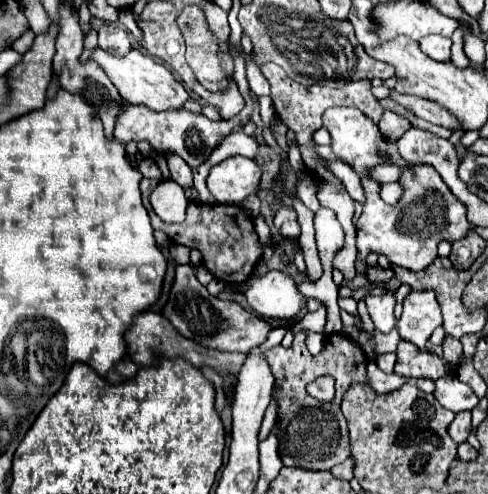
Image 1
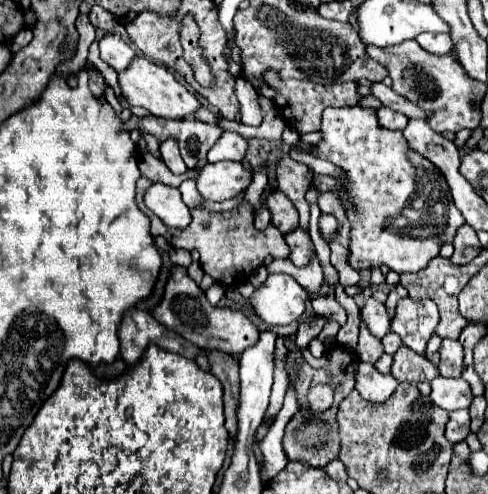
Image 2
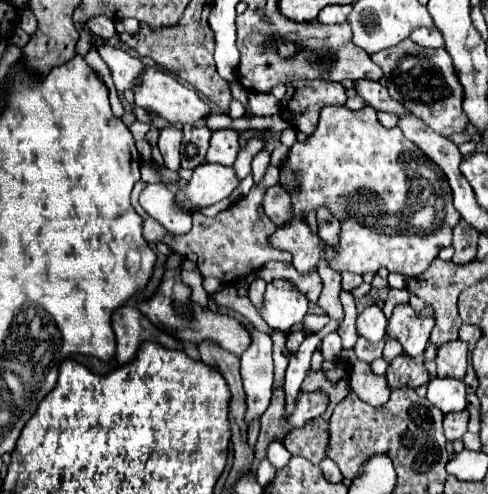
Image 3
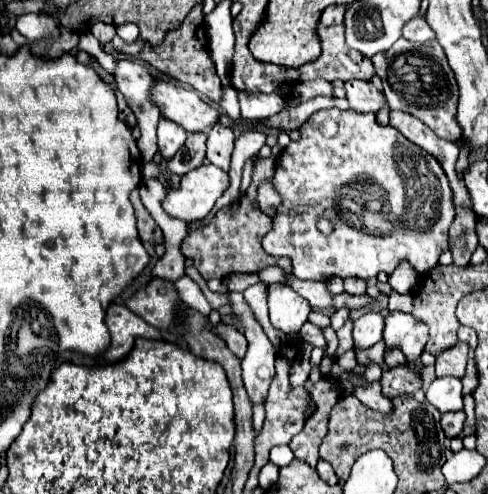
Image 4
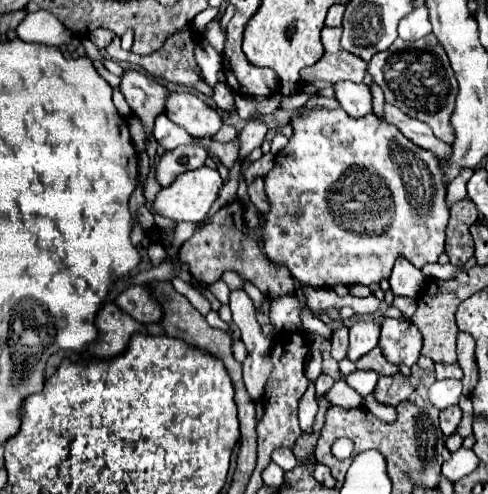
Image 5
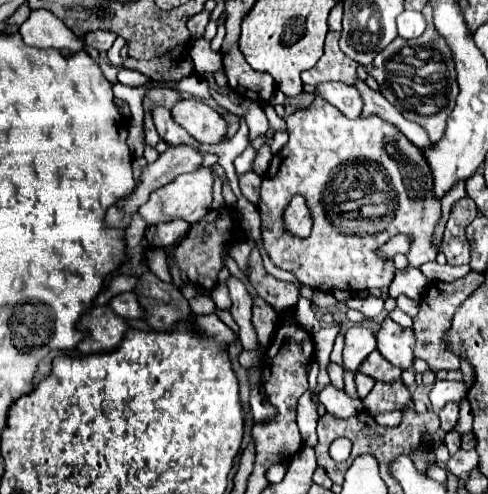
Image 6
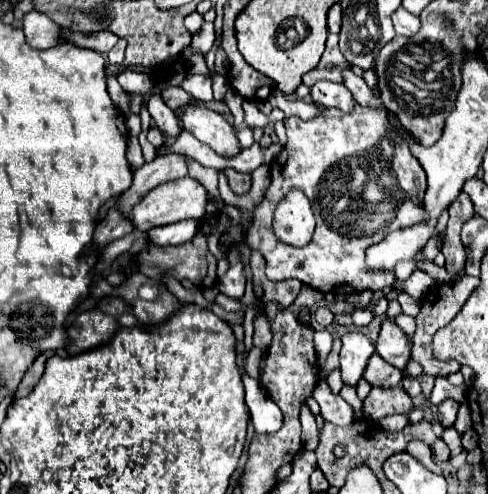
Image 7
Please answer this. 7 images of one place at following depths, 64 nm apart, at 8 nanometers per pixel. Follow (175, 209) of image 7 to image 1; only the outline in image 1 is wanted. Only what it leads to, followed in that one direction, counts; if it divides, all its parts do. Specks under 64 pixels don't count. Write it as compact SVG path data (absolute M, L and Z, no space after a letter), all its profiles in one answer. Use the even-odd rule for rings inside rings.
M230 156L212 166L208 176L208 190L220 204L240 204L258 190L262 168L246 156Z

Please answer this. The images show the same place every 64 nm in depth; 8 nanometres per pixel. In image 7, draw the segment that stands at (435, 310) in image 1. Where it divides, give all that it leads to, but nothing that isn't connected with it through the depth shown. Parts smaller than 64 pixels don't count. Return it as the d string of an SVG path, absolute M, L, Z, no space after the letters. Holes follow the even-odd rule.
M384 318L380 336L376 340L376 352L388 364L404 370L410 360L410 338L394 324L394 320Z

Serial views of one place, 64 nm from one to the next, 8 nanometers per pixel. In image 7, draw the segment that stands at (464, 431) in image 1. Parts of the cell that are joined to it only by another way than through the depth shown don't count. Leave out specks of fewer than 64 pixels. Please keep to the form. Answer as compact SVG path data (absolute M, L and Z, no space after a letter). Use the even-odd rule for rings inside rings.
M444 400L440 406L438 406L438 422L444 426L444 428L450 428L456 420L456 412L458 412L458 402L456 400Z

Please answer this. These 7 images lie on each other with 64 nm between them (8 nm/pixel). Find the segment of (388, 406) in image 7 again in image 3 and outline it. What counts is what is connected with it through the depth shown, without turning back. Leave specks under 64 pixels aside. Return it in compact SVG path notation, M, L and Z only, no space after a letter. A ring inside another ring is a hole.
M402 352L400 356L396 356L390 362L390 368L386 372L386 378L388 378L388 384L390 384L392 390L404 388L404 386L418 388L422 384L428 384L430 372L424 368L422 362L416 362L416 358L406 356Z

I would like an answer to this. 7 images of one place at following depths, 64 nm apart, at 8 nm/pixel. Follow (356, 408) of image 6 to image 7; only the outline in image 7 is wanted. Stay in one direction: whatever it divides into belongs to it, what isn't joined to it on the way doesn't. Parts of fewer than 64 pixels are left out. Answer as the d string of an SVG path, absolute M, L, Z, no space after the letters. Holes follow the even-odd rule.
M324 380L316 384L314 398L320 404L324 420L338 424L338 426L348 426L354 420L354 408L340 394L332 394L330 386Z

